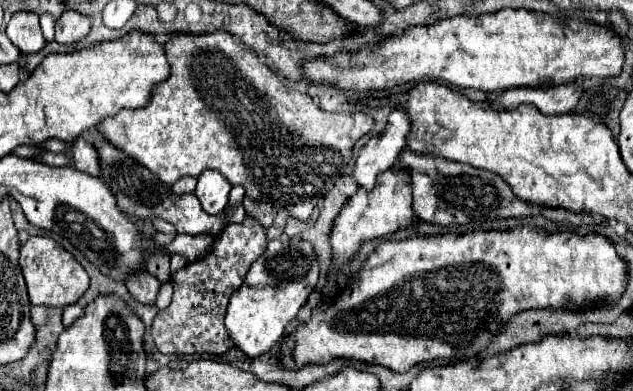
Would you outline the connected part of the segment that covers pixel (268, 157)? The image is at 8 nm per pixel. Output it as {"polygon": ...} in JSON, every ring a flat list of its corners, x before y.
{"polygon":[[215,31,211,35,195,35,195,33,173,33,171,35,171,41,167,41,165,45,165,55,167,55,167,63,171,67,171,75,163,81,163,83,157,83,151,91,151,99,145,107,139,107,139,109,123,109,119,111,115,117,107,117,103,119,99,125,97,125,97,131,113,143,113,147,117,147,119,151,127,153,131,159,135,159,137,163,141,163,143,167,147,167,153,175,157,175,157,179,165,185,171,187,171,183,175,183,177,179,181,177,197,177,201,171,205,169,215,169,219,171,231,185,241,185,245,189,245,195,251,197,253,201,265,201,265,203,271,203,275,205,277,209,283,209,287,207,289,215,295,217,295,219,301,219,301,221,307,221,311,217,311,211,313,207,317,205,317,201,333,189,335,181,345,173,347,165,353,161,353,149,355,149,355,143,367,135,373,127,375,127,375,121,373,117,369,117,367,113,329,113,329,111,323,111,309,95,301,93,301,91,295,91,295,89,287,89,283,85,283,81,271,73,267,69,265,63,261,63,261,59,253,53,253,51,247,51,243,45,235,43,233,37,227,33,227,31]]}

